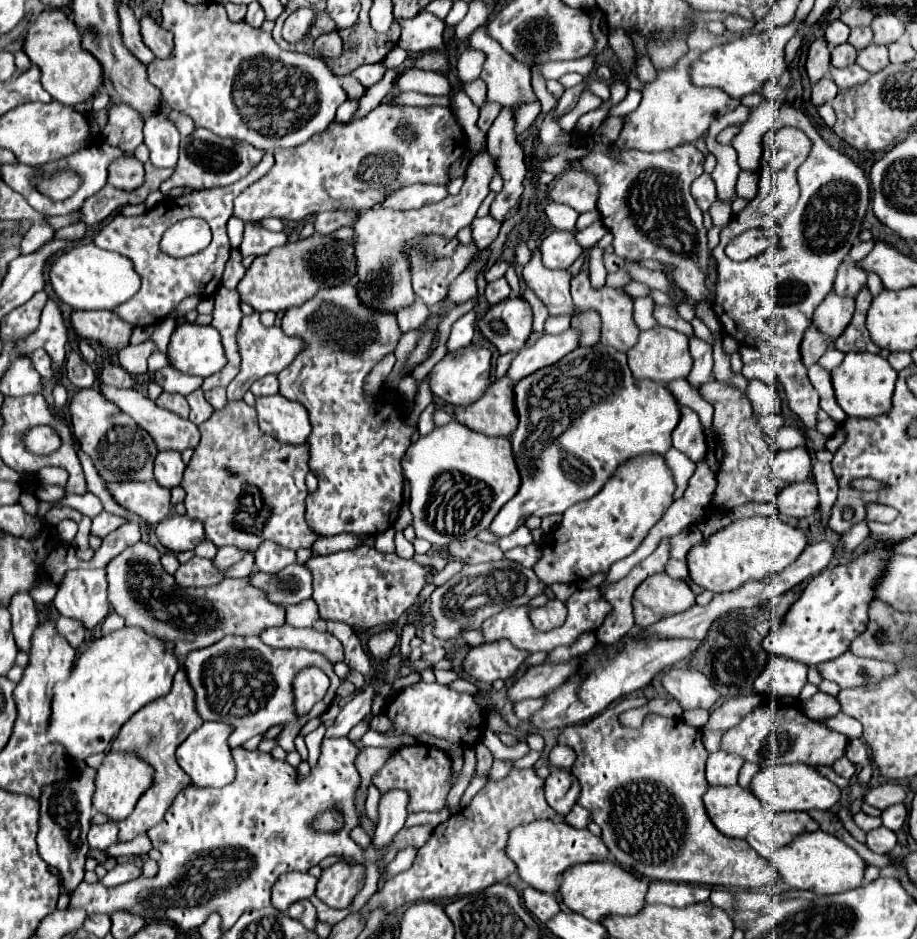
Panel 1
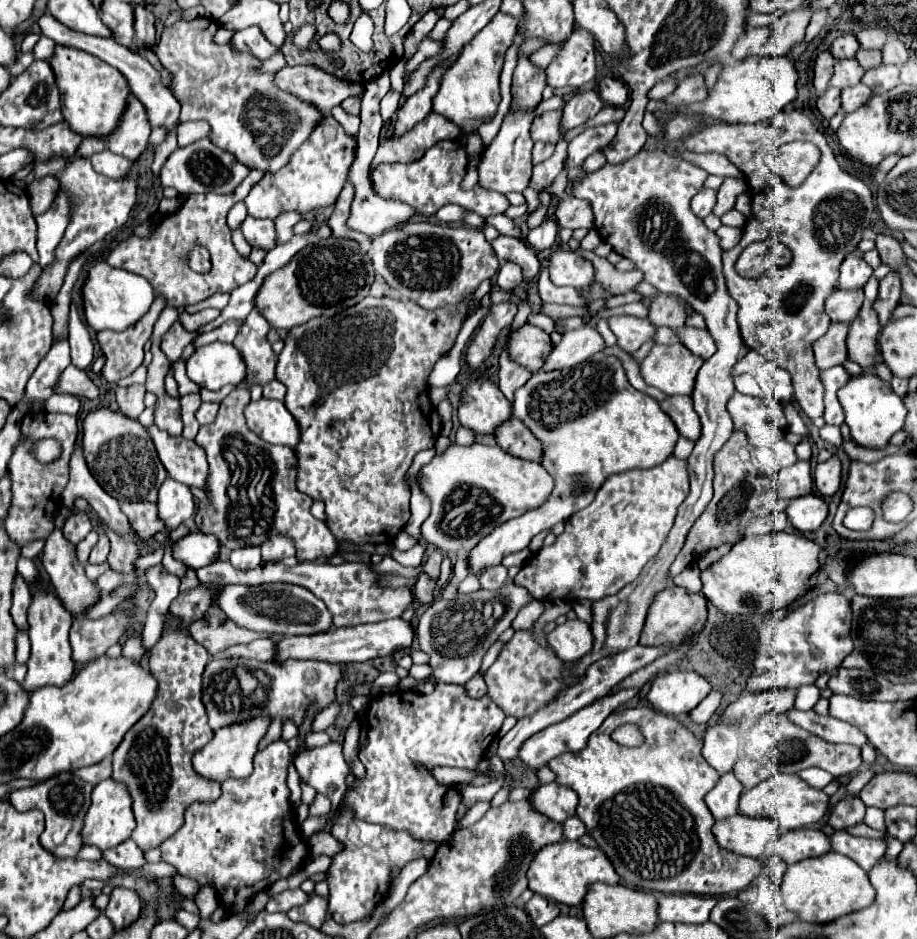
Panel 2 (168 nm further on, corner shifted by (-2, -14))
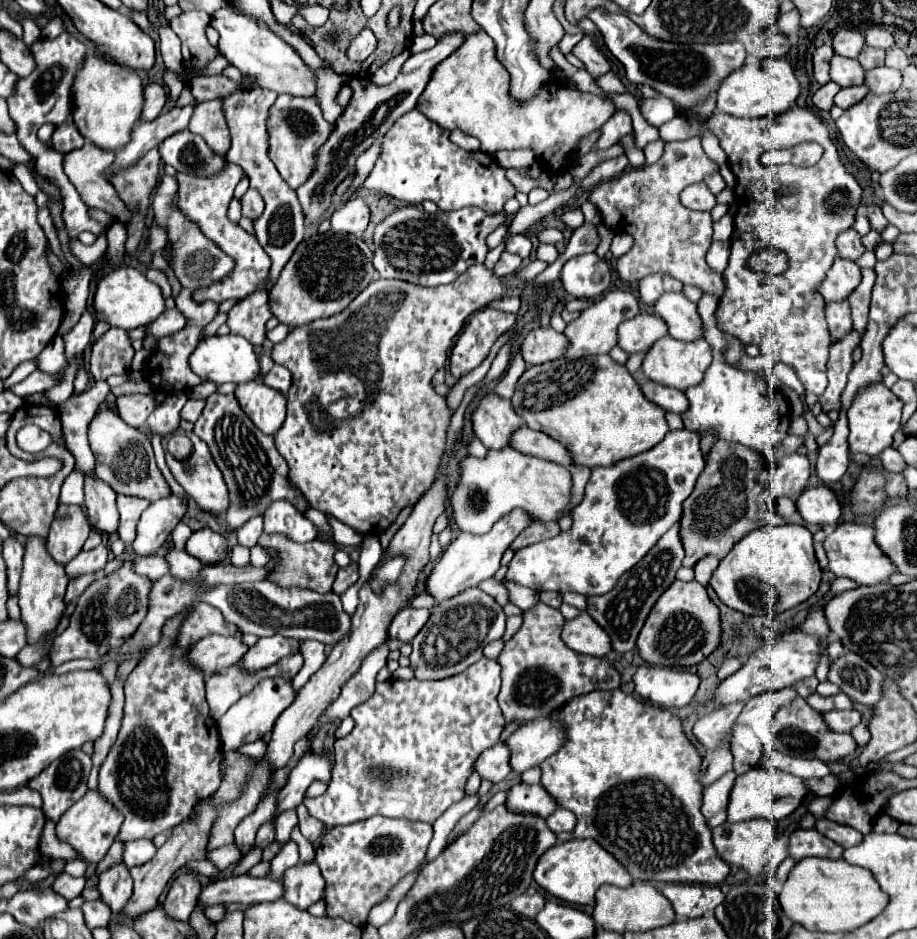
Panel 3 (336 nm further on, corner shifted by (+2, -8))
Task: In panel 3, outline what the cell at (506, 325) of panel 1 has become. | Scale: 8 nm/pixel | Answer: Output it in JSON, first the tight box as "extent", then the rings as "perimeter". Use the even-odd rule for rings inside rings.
{"extent":[522,326,566,366],"perimeter":[[[552,326],[536,328],[526,334],[522,348],[528,366],[544,364],[562,356],[562,350],[566,350],[566,336],[558,334]]]}

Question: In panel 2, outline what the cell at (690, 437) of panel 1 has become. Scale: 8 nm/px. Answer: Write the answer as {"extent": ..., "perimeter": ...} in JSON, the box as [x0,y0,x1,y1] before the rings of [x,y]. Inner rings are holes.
{"extent":[660,396,702,442],"perimeter":[[[666,396],[660,402],[660,408],[672,418],[672,422],[678,428],[678,432],[684,438],[690,438],[694,442],[698,440],[702,428],[700,428],[700,418],[694,412],[692,396]]]}

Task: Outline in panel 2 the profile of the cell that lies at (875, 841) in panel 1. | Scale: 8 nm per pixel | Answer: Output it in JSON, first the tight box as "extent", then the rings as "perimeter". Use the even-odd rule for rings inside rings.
{"extent":[830,830,886,872],"perimeter":[[[836,830],[830,840],[832,840],[832,850],[834,850],[834,852],[852,858],[852,860],[854,860],[860,868],[864,868],[866,872],[868,872],[878,860],[882,860],[882,858],[884,858],[884,852],[886,852],[884,840],[850,836],[846,830]]]}

